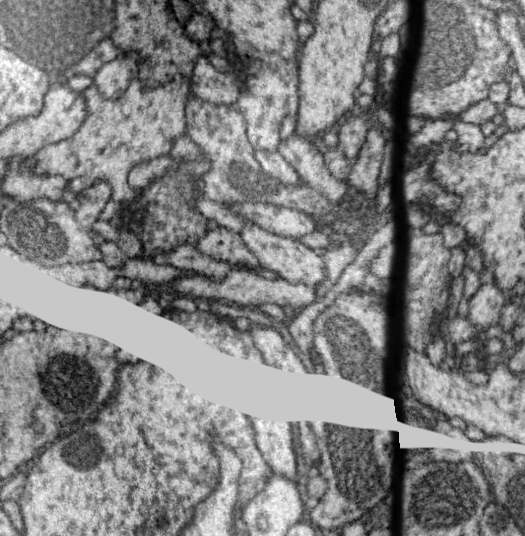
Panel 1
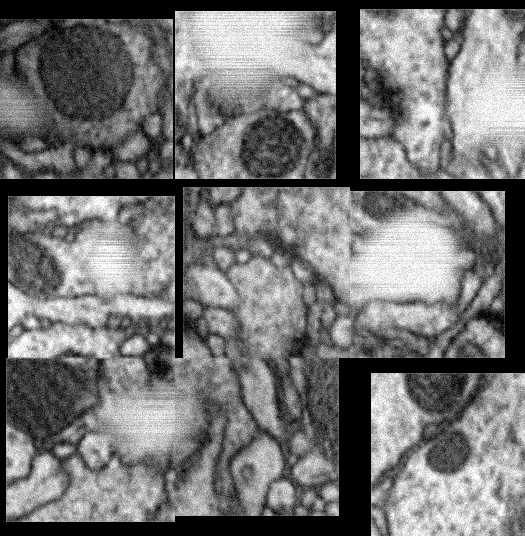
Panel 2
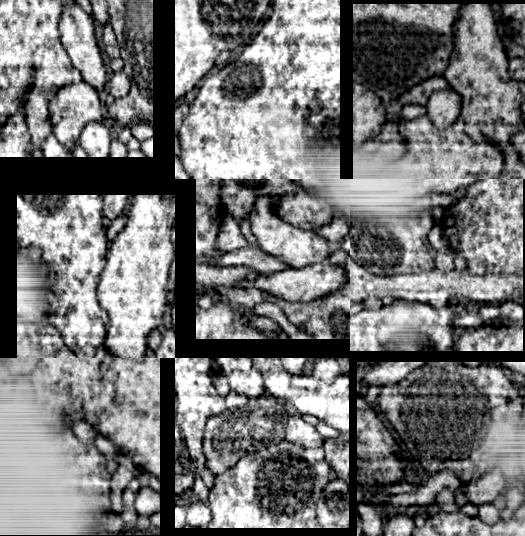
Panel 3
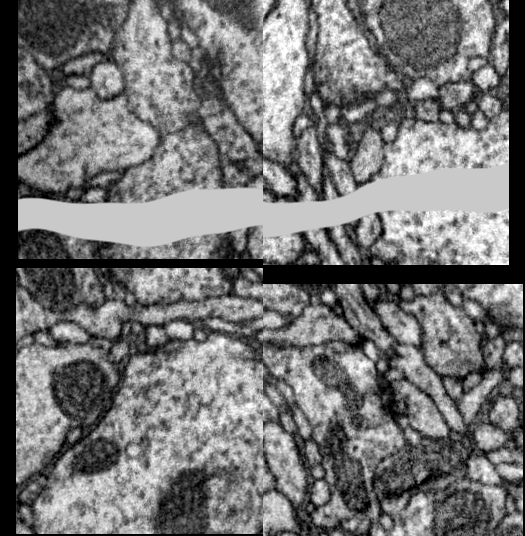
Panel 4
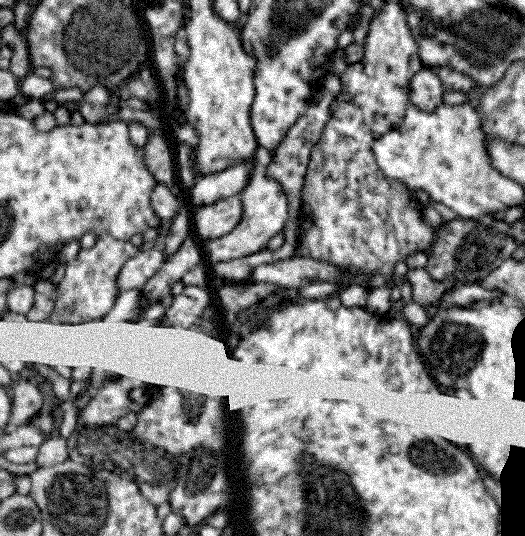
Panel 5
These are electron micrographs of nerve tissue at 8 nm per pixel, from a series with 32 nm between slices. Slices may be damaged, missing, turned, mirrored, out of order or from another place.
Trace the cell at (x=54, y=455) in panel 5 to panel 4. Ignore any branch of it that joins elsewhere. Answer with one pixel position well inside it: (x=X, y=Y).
(x=480, y=469)

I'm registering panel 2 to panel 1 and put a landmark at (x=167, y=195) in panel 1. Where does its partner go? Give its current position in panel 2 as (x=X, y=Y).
(x=157, y=234)

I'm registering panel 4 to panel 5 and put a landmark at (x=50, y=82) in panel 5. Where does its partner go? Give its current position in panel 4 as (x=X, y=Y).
(x=471, y=72)

